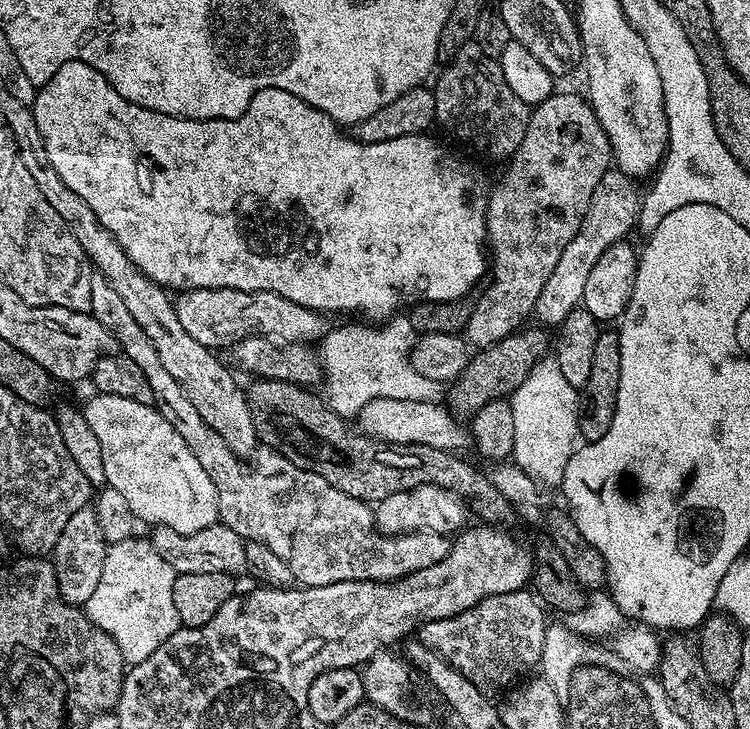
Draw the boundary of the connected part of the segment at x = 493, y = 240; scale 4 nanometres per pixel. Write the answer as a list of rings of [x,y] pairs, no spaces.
[[[556,90],[531,109],[526,138],[522,138],[522,146],[518,146],[516,153],[507,161],[508,169],[504,177],[497,182],[496,189],[491,189],[488,198],[486,244],[490,249],[490,276],[492,272],[493,280],[492,285],[472,304],[466,340],[473,349],[502,342],[502,338],[511,336],[525,323],[523,320],[527,316],[535,313],[546,280],[550,278],[554,266],[558,266],[558,258],[562,258],[566,242],[570,242],[582,226],[590,198],[602,174],[610,171],[613,164],[612,147],[606,130],[602,130],[602,122],[598,122],[592,105],[583,95],[575,96],[572,92]]]

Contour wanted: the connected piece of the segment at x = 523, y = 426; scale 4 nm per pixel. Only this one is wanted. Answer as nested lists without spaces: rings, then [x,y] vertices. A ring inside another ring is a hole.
[[[549,354],[543,360],[537,360],[534,370],[530,370],[530,374],[526,378],[526,382],[522,382],[522,386],[518,386],[518,390],[512,393],[510,403],[514,410],[514,450],[511,454],[511,459],[521,468],[526,474],[530,474],[530,478],[534,478],[545,489],[555,489],[562,482],[562,478],[566,474],[566,462],[570,462],[574,449],[578,444],[578,429],[580,426],[580,406],[582,403],[581,397],[578,395],[578,390],[574,386],[570,386],[570,382],[566,382],[566,374],[562,374],[562,366],[558,366],[555,355]]]

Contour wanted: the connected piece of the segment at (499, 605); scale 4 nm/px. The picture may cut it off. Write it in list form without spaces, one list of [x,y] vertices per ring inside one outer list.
[[[529,589],[491,595],[460,615],[421,625],[418,638],[450,662],[476,688],[495,694],[511,687],[527,675],[528,670],[539,665],[548,625],[543,611],[541,601]]]

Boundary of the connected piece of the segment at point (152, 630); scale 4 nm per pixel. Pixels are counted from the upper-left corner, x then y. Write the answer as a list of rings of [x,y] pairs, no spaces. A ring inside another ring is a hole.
[[[133,534],[122,542],[108,545],[106,562],[102,562],[102,578],[82,607],[94,626],[106,630],[106,634],[114,638],[118,650],[122,650],[122,658],[129,665],[150,658],[150,654],[154,654],[154,650],[176,632],[178,624],[175,619],[160,619],[164,612],[172,612],[177,575],[170,562],[154,550],[151,539],[139,540],[139,535]]]

